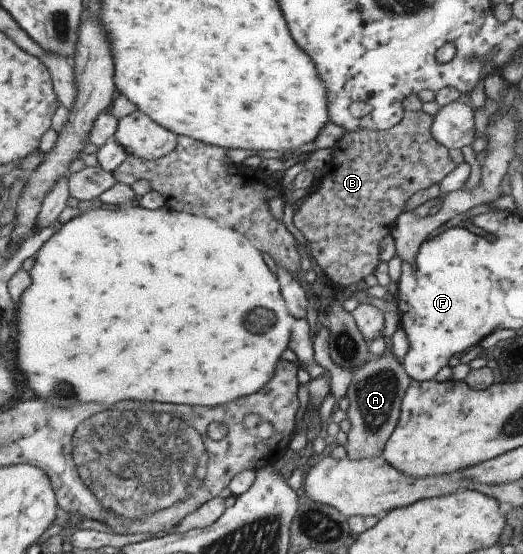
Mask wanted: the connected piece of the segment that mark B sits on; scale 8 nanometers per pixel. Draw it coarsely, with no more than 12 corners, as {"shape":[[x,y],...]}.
{"shape":[[404,111],[350,131],[296,206],[333,289],[374,272],[408,197],[456,165]]}

